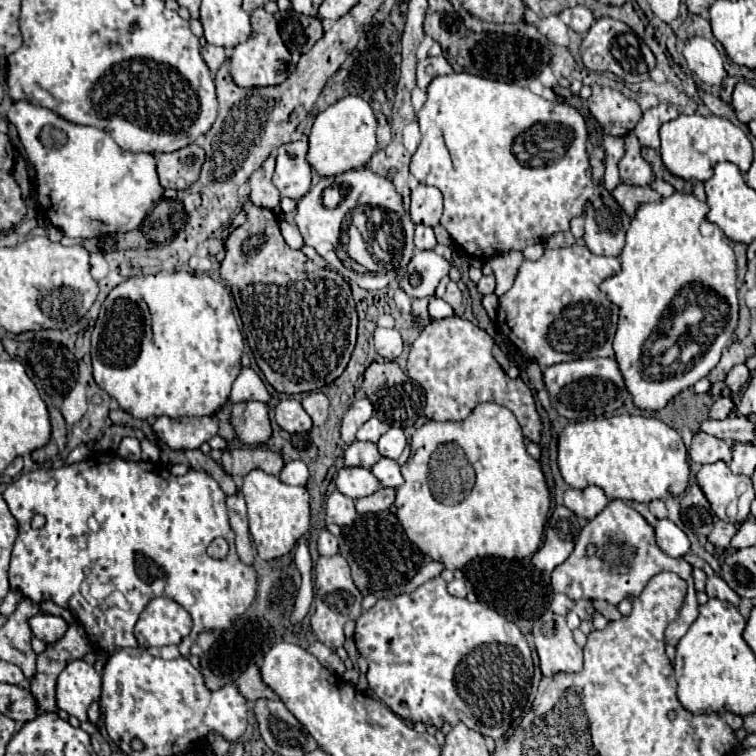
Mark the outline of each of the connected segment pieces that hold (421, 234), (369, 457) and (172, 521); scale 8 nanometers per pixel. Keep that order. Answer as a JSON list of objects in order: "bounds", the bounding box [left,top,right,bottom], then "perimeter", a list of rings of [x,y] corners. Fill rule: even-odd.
[{"bounds":[414,225,436,249],"perimeter":[[[416,225],[414,245],[416,245],[416,249],[434,249],[434,247],[436,247],[436,237],[434,237],[432,227],[426,227],[426,225]]]},{"bounds":[344,441,382,469],"perimeter":[[[354,441],[344,451],[344,463],[350,467],[366,467],[370,469],[382,455],[378,453],[378,447],[368,441]]]},{"bounds":[4,453,256,659],"perimeter":[[[94,453],[80,463],[60,467],[56,471],[34,469],[30,473],[24,473],[4,491],[4,501],[18,521],[18,537],[10,561],[10,587],[16,587],[24,597],[30,597],[32,601],[40,603],[42,599],[52,599],[58,607],[70,609],[74,617],[84,625],[92,647],[100,651],[134,647],[134,625],[142,609],[154,597],[174,599],[192,615],[194,629],[178,647],[150,647],[148,651],[154,657],[162,659],[186,657],[200,633],[222,633],[252,605],[256,597],[256,571],[252,565],[238,561],[234,531],[228,523],[224,497],[226,495],[220,485],[206,471],[190,469],[186,475],[176,477],[170,475],[164,465],[152,465],[150,461],[126,461],[112,453]],[[36,513],[46,517],[46,525],[40,529],[30,527],[30,521]],[[216,537],[224,537],[230,545],[228,557],[224,561],[216,561],[206,555],[208,545]],[[82,581],[90,585],[90,593],[94,597],[100,597],[100,593],[108,595],[112,591],[124,593],[130,609],[122,611],[118,607],[112,607],[108,611],[102,611],[98,607],[92,607],[80,593]]]}]

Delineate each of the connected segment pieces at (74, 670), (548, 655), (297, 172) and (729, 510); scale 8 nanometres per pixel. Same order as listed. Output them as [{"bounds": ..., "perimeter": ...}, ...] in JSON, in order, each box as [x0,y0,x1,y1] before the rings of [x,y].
[{"bounds":[56,659,100,721],"perimeter":[[[82,659],[68,663],[56,683],[58,709],[74,715],[78,721],[88,721],[86,709],[100,697],[100,685],[100,675],[92,665]]]},{"bounds":[532,611,582,675],"perimeter":[[[546,611],[534,623],[532,635],[544,675],[556,675],[560,671],[574,673],[582,669],[582,649],[572,639],[572,631],[562,615]]]},{"bounds":[274,139,312,201],"perimeter":[[[306,139],[286,143],[280,147],[274,171],[274,185],[276,189],[294,201],[308,193],[312,181],[312,169],[306,161],[308,143]]]},{"bounds":[696,461,754,523],"perimeter":[[[718,461],[702,465],[696,479],[718,519],[726,523],[742,523],[748,517],[750,503],[754,501],[752,481],[748,477],[734,475],[726,463]]]}]

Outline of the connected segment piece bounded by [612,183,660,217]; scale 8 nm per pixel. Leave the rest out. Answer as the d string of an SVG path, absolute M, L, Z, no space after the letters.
M620 183L614 191L612 197L620 203L620 207L634 217L634 209L642 203L642 201L658 201L658 193L652 191L650 187L638 187L638 185L630 185L630 183Z

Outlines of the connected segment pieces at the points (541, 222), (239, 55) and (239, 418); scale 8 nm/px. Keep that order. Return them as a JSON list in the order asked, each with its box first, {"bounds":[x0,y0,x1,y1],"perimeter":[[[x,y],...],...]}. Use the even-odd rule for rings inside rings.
[{"bounds":[418,73,594,261],"perimeter":[[[450,73],[450,75],[444,75],[444,77],[436,77],[428,85],[428,99],[426,99],[424,107],[418,111],[418,123],[420,123],[420,129],[438,129],[438,133],[442,133],[442,141],[448,147],[452,163],[454,163],[454,169],[456,169],[454,177],[450,177],[450,181],[446,181],[446,187],[440,189],[442,195],[444,195],[444,215],[442,215],[440,223],[450,233],[450,237],[462,249],[466,249],[468,255],[472,255],[472,257],[476,257],[480,261],[490,259],[490,257],[494,257],[494,255],[498,255],[502,251],[512,251],[512,249],[522,251],[526,245],[534,245],[534,243],[546,241],[552,233],[566,231],[570,219],[582,215],[582,209],[584,209],[586,201],[592,197],[594,183],[592,183],[590,163],[588,163],[588,155],[586,155],[588,131],[586,131],[586,123],[584,123],[582,115],[574,107],[570,107],[570,105],[546,101],[544,97],[534,95],[530,89],[524,89],[524,87],[518,87],[518,85],[512,85],[512,83],[490,81],[490,79],[484,79],[484,77],[470,75],[470,73]],[[470,111],[480,111],[480,119],[470,115]]]},{"bounds":[230,9,296,89],"perimeter":[[[254,9],[250,15],[252,33],[244,43],[238,43],[234,47],[234,53],[230,57],[230,75],[238,87],[254,89],[254,87],[274,87],[288,79],[288,69],[294,73],[296,65],[292,63],[292,55],[286,49],[276,19],[266,13],[264,9]]]},{"bounds":[232,401,270,445],"perimeter":[[[242,401],[232,405],[232,425],[238,439],[246,445],[264,443],[270,439],[268,407],[262,401]]]}]

